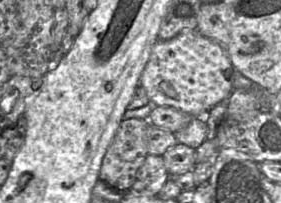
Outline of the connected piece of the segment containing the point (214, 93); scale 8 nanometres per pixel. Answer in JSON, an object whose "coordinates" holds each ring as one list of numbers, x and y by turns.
{"coordinates":[[188,29,170,40,158,40,155,43,141,74,140,85,145,89,153,106,173,107,194,118,203,118,216,104,227,100,233,92,234,71,228,55,218,43,206,38,197,29]]}

